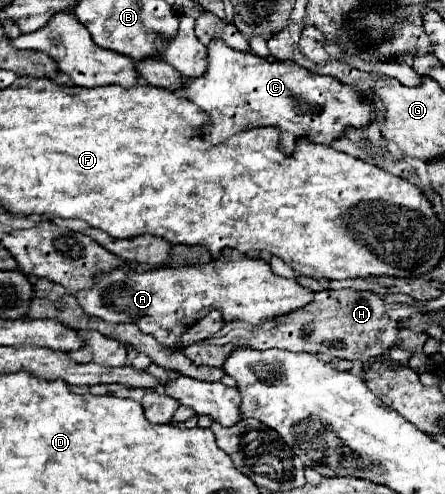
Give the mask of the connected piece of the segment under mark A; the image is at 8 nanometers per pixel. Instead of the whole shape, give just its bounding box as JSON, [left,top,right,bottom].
[78,253,314,347]

